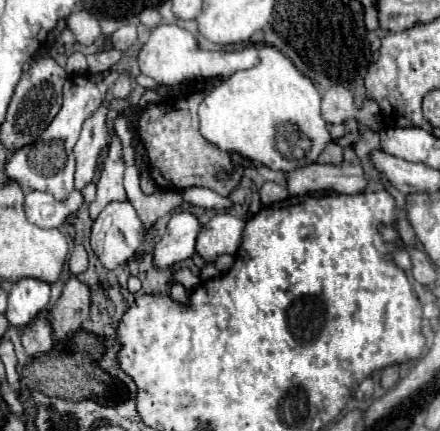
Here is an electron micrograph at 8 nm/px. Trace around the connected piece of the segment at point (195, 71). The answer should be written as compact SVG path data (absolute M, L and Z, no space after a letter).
M158 25L148 41L142 45L138 53L138 65L142 75L148 75L164 85L180 85L184 81L198 81L198 79L216 79L216 77L230 77L234 71L248 69L258 63L258 47L246 45L242 49L228 51L224 47L220 49L202 49L196 35L188 29L182 29L178 25Z

